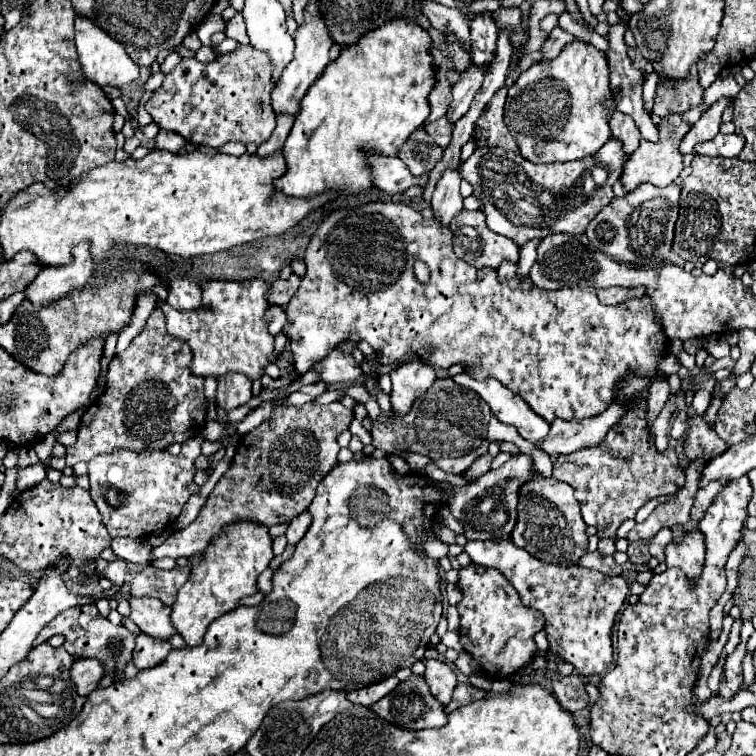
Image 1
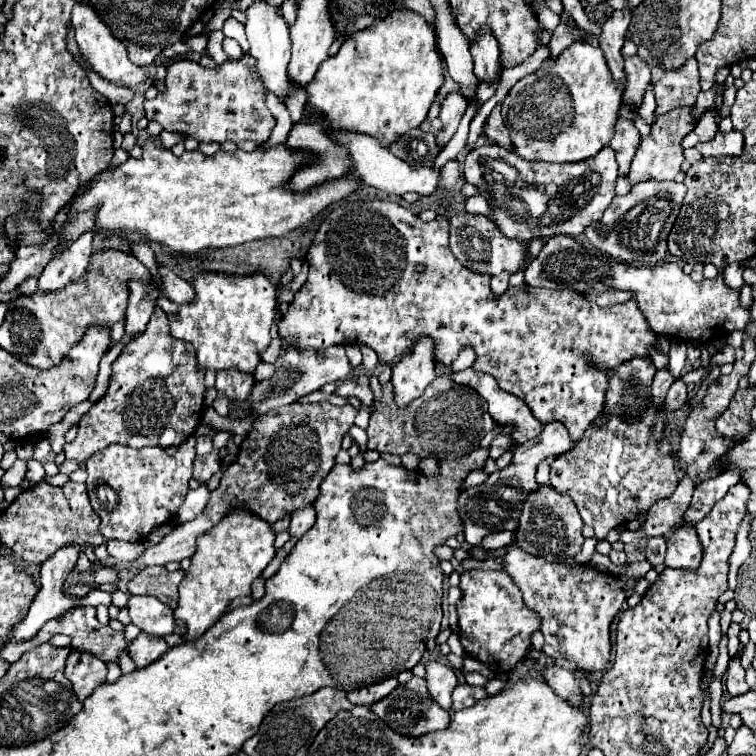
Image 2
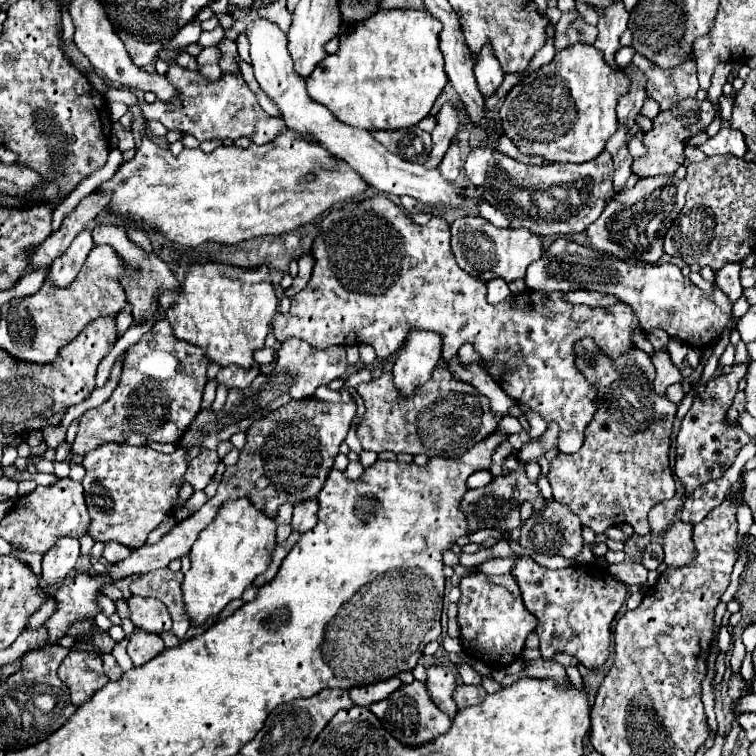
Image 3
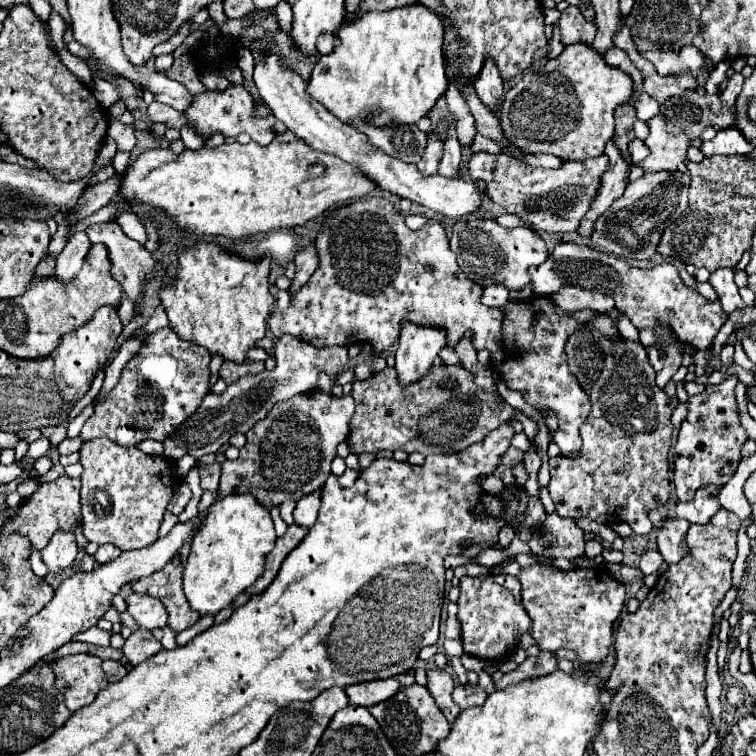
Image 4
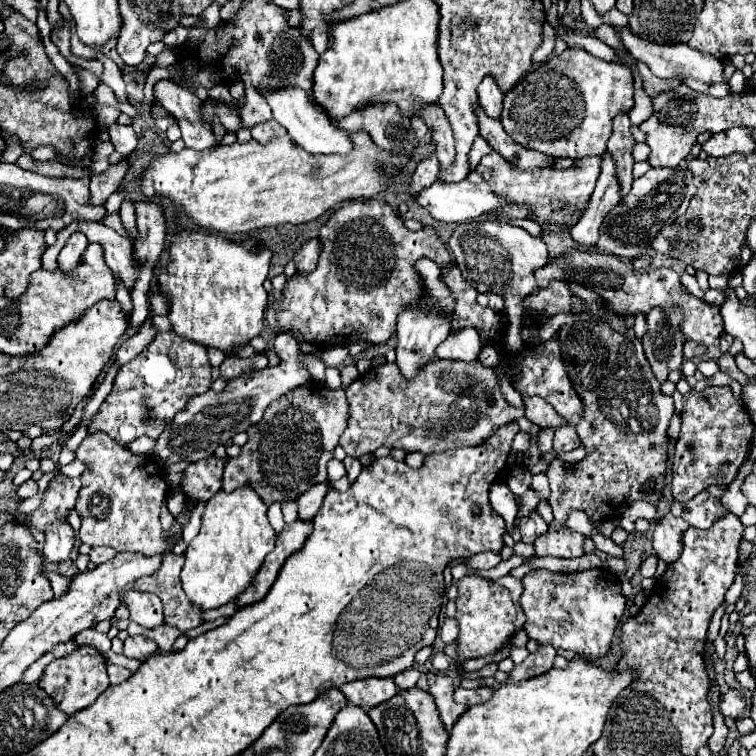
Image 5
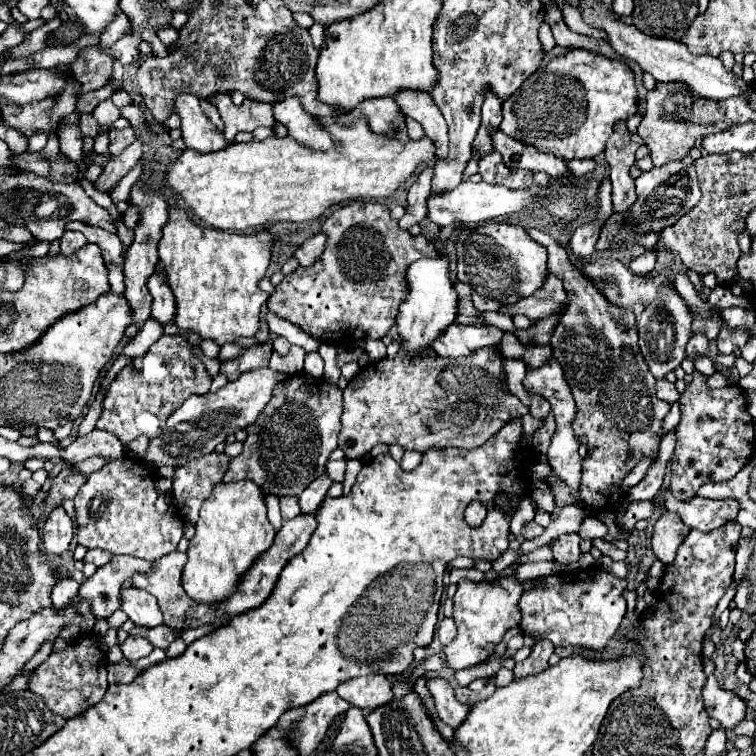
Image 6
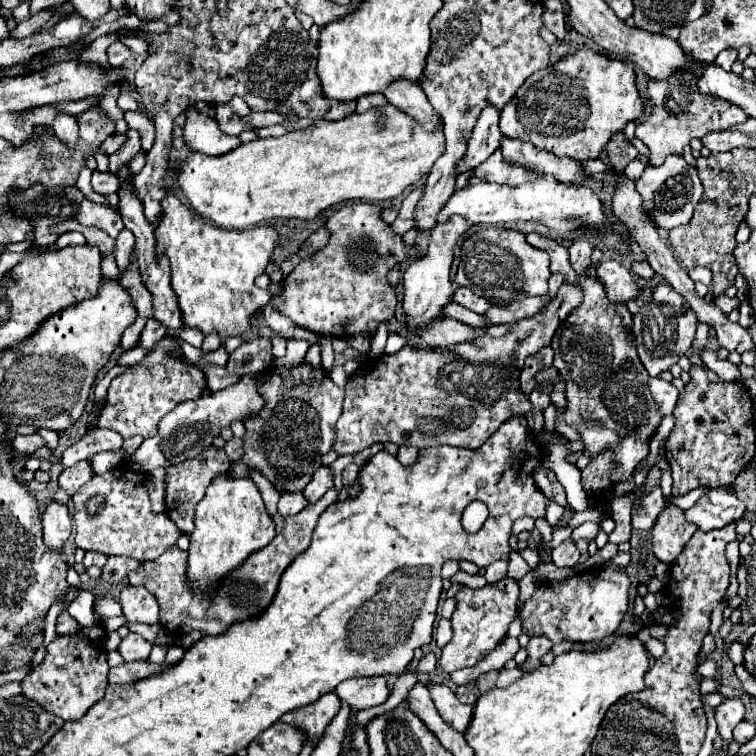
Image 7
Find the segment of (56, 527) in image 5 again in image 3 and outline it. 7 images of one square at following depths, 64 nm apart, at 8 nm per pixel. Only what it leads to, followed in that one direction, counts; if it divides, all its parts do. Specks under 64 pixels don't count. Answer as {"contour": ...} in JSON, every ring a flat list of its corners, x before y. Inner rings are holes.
{"contour":[[70,538,58,540,58,544,42,558,42,580,46,584,46,590,66,580,68,572,76,566,78,556,80,556,78,540]]}

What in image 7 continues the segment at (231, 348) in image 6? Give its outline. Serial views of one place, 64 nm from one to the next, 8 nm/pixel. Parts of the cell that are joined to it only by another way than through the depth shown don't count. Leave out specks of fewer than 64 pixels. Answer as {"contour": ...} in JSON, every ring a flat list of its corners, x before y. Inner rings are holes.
{"contour":[[220,346,216,352,204,354,202,358,204,358,204,360,208,360,208,362,212,362,212,364,216,364,216,366,224,366,224,362,228,360,228,352,226,352,226,348,224,348,224,346]]}

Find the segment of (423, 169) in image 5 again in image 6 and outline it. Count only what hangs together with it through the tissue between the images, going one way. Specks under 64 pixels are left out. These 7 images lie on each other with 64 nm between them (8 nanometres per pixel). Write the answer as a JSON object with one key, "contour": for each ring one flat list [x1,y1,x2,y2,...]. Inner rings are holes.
{"contour":[[434,164,432,166,426,166,418,174,416,182,410,186,406,214,400,218,402,228,408,228,412,224,418,224,418,222,422,222,422,218,426,218,426,194,430,194,432,176,434,176]]}

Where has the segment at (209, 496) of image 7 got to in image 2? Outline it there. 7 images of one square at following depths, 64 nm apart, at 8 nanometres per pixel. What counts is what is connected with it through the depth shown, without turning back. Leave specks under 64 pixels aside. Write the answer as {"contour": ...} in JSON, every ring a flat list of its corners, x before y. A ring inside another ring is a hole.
{"contour":[[246,508,230,512,230,516,226,516,218,528,212,528,212,532,200,536,192,564,180,584,180,598,174,610,174,620,186,624,186,642,194,642,198,636,202,636,226,612,234,598,252,594,250,584,274,558,276,550,272,544,272,528,264,520,258,520,258,516,250,516]]}

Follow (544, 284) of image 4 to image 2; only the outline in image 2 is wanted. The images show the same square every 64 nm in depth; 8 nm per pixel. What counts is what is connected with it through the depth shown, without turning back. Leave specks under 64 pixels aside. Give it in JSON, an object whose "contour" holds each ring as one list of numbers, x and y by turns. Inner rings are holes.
{"contour":[[552,236,536,260,526,268,526,284,536,288,576,288,584,290,632,290,638,294,638,304,656,334,676,340,710,340,716,332,744,330,752,324,750,308,740,304,740,292,724,282,724,274,694,282,678,264,658,264,650,268,634,268,612,260,610,256,588,250,570,236]]}

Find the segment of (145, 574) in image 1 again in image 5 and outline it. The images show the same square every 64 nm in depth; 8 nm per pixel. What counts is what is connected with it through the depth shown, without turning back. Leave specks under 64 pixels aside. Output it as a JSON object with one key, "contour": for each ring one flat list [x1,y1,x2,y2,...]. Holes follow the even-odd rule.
{"contour":[[170,552,166,554,166,560,158,572,142,580,136,580,132,588,156,594,164,604,166,624,178,628,180,632,186,632,202,624,202,612,198,612,198,608,190,604,188,596,182,590,180,584,182,566,184,566,184,556,176,556]]}

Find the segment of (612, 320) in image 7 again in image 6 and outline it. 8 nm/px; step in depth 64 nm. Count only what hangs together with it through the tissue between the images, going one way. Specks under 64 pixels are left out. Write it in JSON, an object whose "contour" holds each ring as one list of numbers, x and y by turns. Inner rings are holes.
{"contour":[[526,228,526,232,532,240,548,248,548,270,560,276,568,292,570,304,560,314,560,324,554,330,550,346,574,392,578,412,572,428,576,436,584,436,588,442,588,460,582,464,580,486,570,490,558,476,550,484,556,504,552,518,556,520,568,504,582,504,592,516,606,510,616,512,626,498,622,494,630,492,630,488,622,486,626,474,644,458,656,462,662,422,670,412,670,404,656,396,656,378,648,370,638,346,634,312,614,308,588,280,582,280,578,268,570,264,566,250,546,232,538,228]]}

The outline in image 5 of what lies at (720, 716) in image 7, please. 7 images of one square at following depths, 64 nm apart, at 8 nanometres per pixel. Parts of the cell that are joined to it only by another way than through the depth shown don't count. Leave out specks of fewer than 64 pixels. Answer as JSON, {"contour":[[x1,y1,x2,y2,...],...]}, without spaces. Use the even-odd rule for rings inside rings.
{"contour":[[730,688,726,694,722,694,720,712,722,712,724,716,738,718,738,716,742,716,744,708,746,708,746,700,744,700,744,696,742,696,740,690,732,690,732,688]]}

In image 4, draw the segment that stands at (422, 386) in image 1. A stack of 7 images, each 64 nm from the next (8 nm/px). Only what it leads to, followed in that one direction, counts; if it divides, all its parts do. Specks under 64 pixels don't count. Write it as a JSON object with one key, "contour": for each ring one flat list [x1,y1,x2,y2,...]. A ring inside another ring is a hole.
{"contour":[[406,322,396,350,396,372,402,386,410,386,422,376,438,358,440,350,446,344,446,334,438,328,426,328]]}

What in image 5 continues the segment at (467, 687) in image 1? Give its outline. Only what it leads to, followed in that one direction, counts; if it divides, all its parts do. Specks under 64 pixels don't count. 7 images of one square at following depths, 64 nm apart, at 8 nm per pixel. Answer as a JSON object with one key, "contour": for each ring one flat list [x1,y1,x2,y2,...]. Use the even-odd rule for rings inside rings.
{"contour":[[456,688,454,690,454,702,464,704,464,706,476,706,482,704,492,696,494,688,476,688,476,690,466,690,466,688]]}

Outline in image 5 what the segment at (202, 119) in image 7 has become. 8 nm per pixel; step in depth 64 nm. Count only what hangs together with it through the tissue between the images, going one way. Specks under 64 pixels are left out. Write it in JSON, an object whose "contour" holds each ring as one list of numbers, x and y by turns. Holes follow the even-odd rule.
{"contour":[[158,80,154,86,154,98,178,118,186,148,202,150,216,144,210,124,202,120,202,114,198,114,200,100,190,90,170,80]]}

